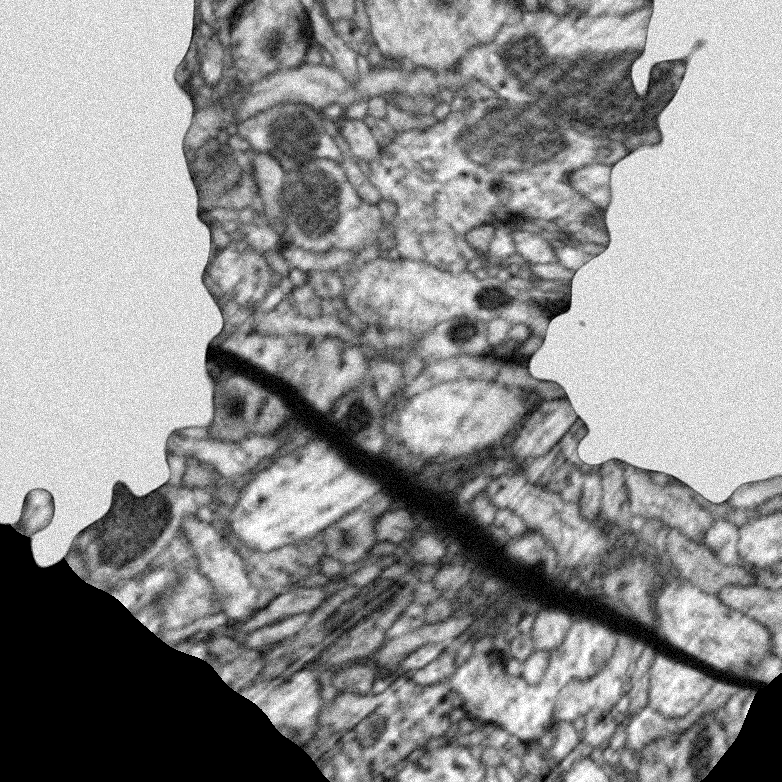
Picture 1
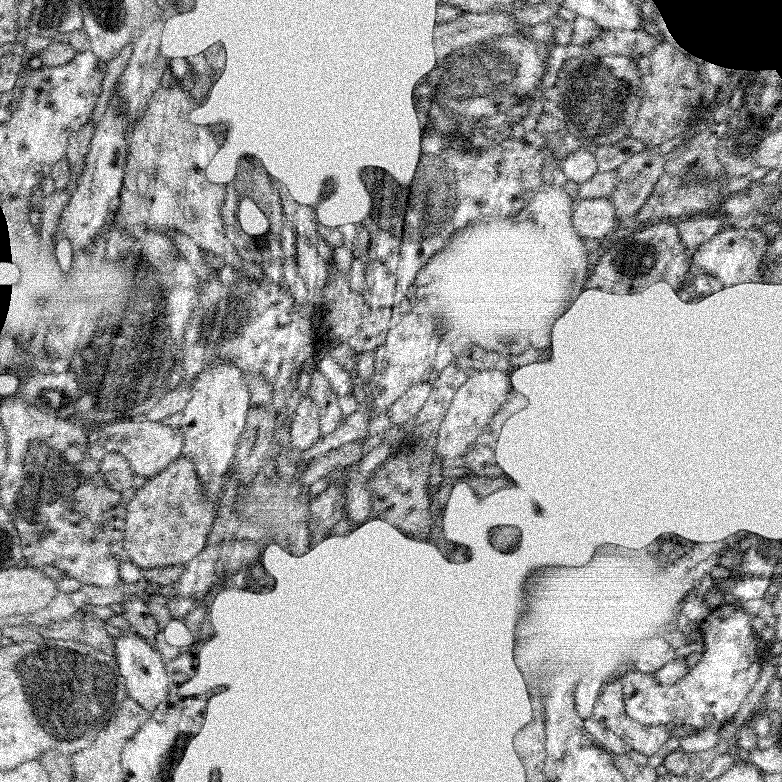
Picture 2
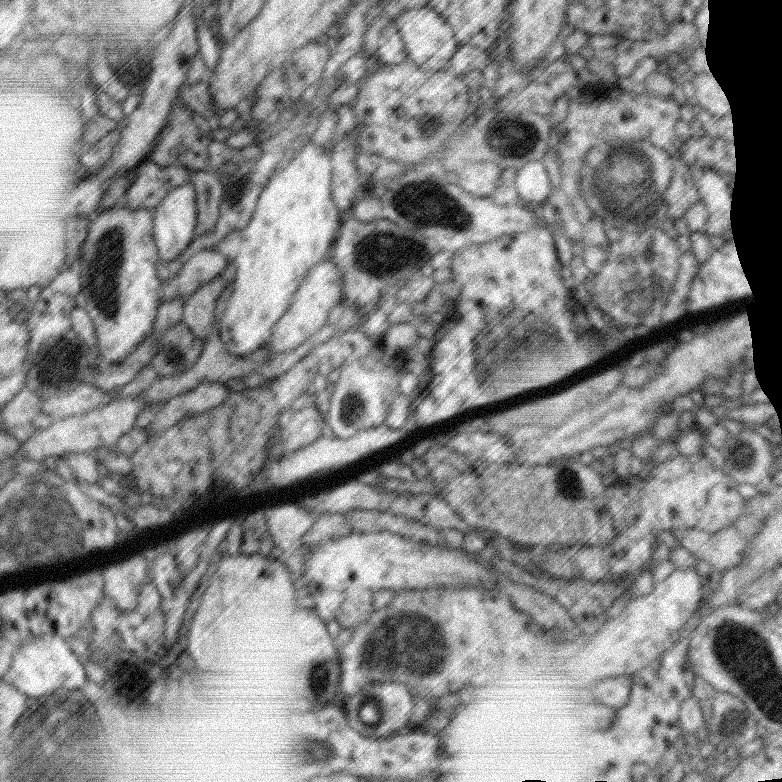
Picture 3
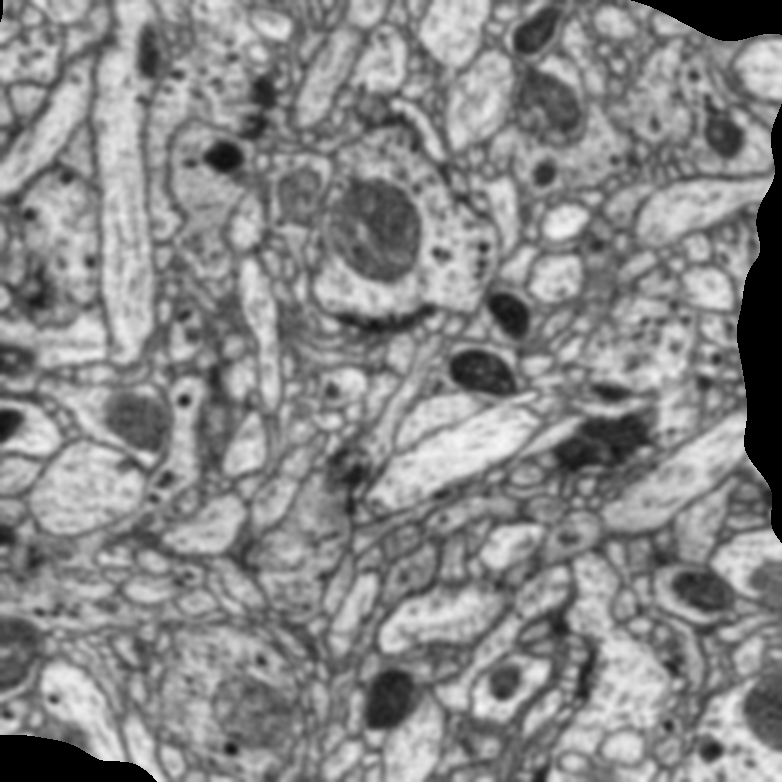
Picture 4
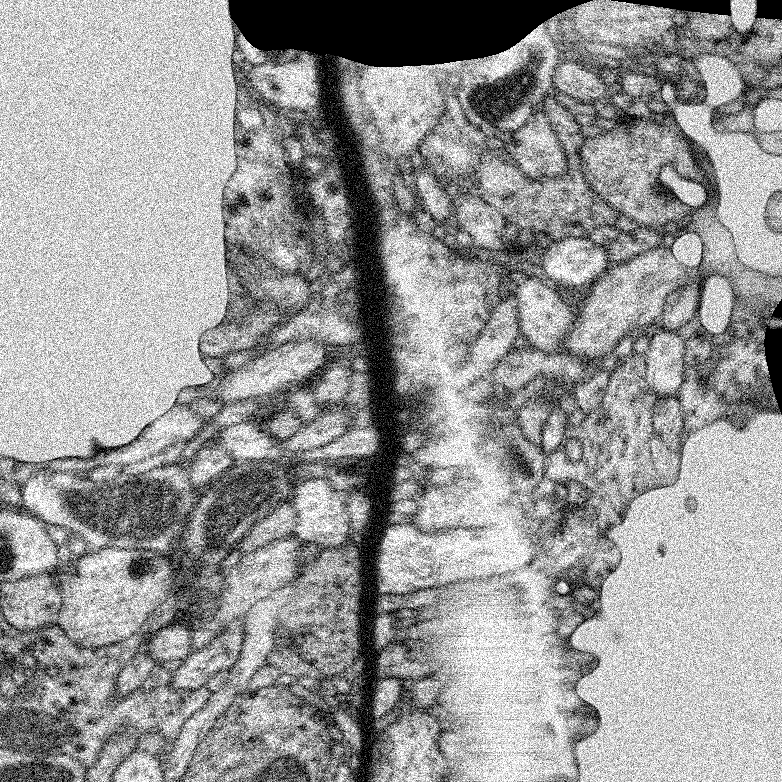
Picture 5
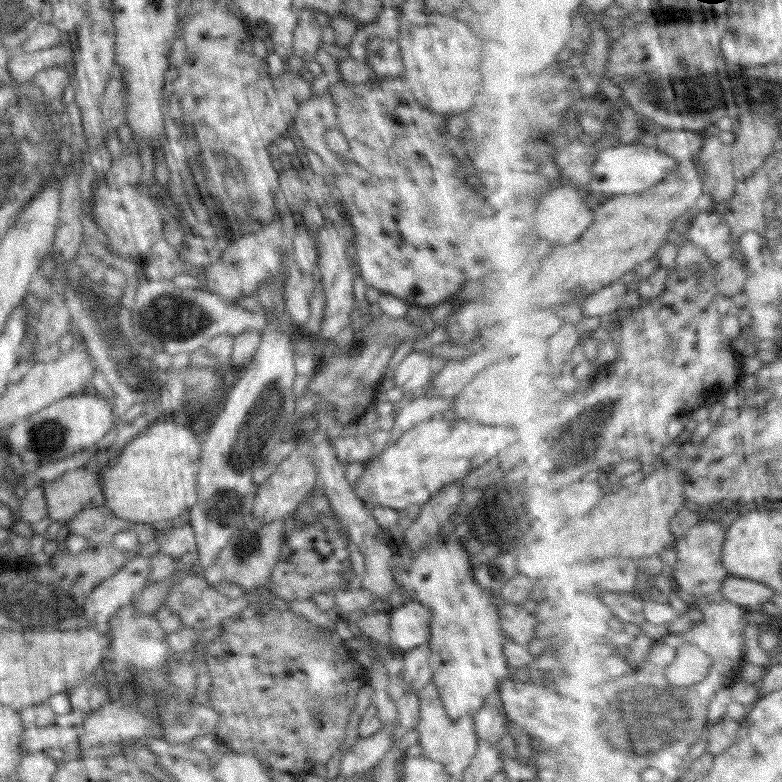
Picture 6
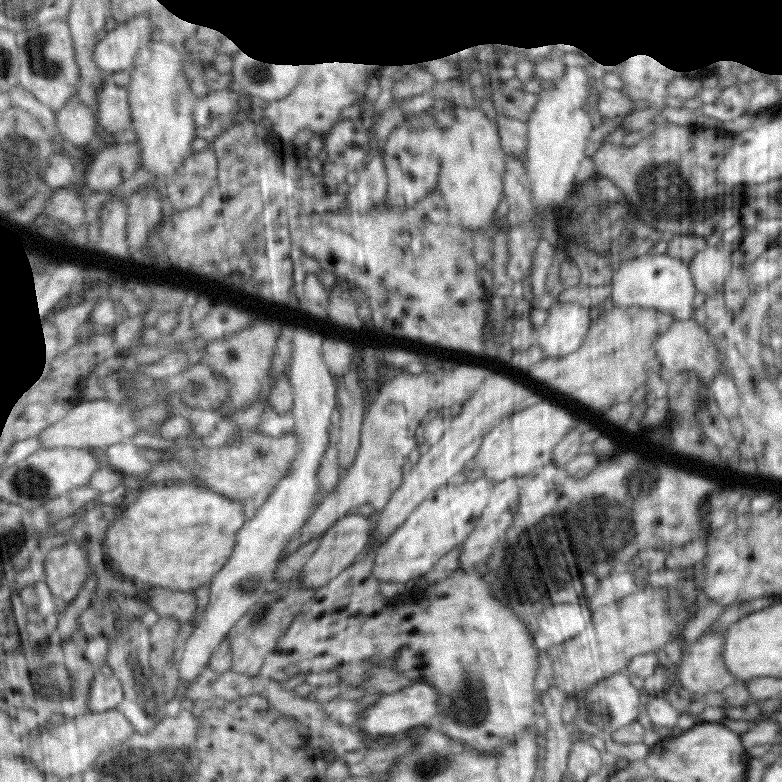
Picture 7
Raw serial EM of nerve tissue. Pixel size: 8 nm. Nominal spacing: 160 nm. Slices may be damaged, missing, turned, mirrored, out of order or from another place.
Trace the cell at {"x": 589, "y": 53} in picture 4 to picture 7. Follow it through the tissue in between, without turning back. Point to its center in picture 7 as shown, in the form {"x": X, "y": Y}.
{"x": 595, "y": 225}

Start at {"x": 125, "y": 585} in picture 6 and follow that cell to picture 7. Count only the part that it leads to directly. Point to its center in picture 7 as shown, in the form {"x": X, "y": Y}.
{"x": 105, "y": 691}

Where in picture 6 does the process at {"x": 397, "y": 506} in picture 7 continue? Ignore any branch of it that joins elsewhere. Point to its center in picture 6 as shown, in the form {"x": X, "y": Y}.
{"x": 630, "y": 228}

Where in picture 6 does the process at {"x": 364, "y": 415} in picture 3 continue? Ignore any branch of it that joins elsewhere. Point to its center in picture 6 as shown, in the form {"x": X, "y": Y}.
{"x": 414, "y": 372}

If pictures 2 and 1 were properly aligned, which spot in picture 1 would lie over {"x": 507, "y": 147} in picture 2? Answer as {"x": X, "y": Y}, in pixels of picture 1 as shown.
{"x": 229, "y": 240}

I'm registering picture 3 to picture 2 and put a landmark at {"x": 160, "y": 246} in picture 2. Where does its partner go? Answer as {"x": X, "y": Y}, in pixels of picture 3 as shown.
{"x": 504, "y": 610}

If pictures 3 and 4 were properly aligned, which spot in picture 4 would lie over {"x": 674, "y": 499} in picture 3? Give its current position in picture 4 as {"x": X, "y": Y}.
{"x": 233, "y": 56}

